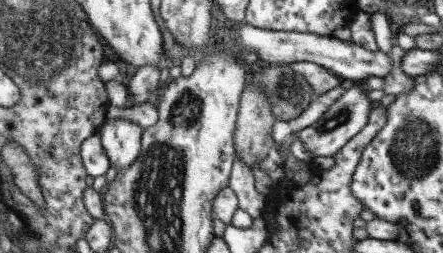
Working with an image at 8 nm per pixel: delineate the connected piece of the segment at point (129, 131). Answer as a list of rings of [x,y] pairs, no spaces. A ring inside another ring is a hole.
[[[128,119],[108,121],[101,127],[101,137],[110,165],[119,171],[130,169],[141,155],[141,143],[146,129]]]

